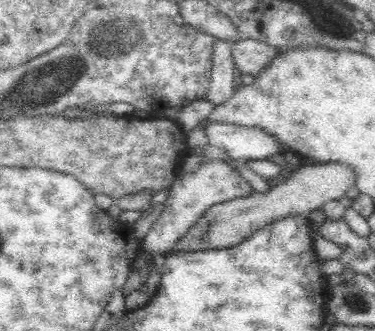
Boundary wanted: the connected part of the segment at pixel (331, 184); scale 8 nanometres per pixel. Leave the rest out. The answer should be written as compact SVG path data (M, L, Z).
M303 161L299 169L295 169L292 175L286 179L274 181L267 193L254 193L252 197L237 198L211 206L201 216L178 242L174 242L169 250L148 250L143 245L143 239L138 242L138 253L144 254L144 264L129 274L127 281L123 284L126 295L133 289L139 289L145 284L152 270L158 270L166 257L177 256L178 253L196 253L198 251L219 249L232 246L242 242L244 236L250 234L254 228L262 227L263 224L270 223L272 219L279 218L280 214L308 214L313 209L322 208L324 202L328 200L340 199L345 191L353 188L353 174L346 165L329 162L305 162Z

